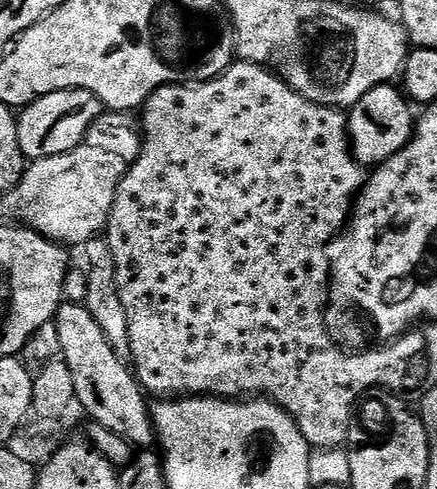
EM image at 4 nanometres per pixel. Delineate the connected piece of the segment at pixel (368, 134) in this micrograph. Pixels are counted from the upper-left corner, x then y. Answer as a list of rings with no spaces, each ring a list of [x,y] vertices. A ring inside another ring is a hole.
[[[394,83],[378,85],[368,91],[364,99],[349,106],[348,128],[354,158],[364,167],[377,167],[392,159],[392,155],[399,153],[414,134],[416,113],[413,111],[415,112],[405,92]]]

